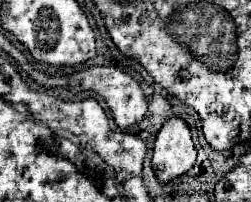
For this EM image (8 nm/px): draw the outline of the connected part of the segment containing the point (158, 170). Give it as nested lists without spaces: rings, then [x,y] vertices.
[[[172,117],[168,119],[154,143],[152,169],[160,183],[170,183],[172,179],[188,173],[196,163],[196,147],[192,143],[192,135],[188,125]]]

